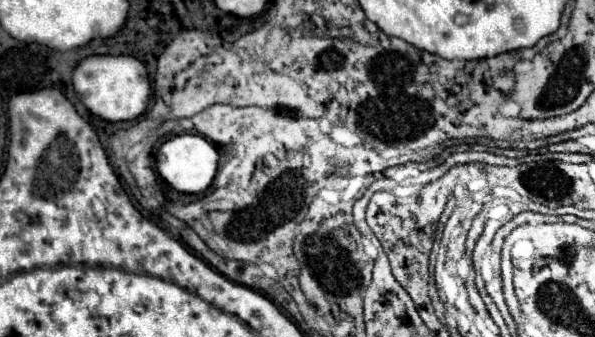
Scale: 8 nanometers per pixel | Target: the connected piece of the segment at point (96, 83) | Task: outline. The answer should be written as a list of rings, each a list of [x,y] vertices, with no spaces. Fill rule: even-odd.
[[[91,55],[73,71],[73,87],[83,105],[105,121],[129,121],[139,117],[149,103],[151,85],[145,65],[133,55]]]

